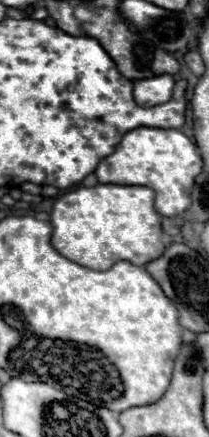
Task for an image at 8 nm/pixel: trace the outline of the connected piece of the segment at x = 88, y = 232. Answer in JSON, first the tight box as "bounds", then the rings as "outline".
{"bounds":[51,185,165,271],"outline":[[[95,185],[95,187],[77,187],[67,193],[63,193],[51,211],[51,223],[53,223],[53,247],[67,259],[95,269],[95,271],[107,271],[117,261],[129,261],[133,265],[147,265],[151,259],[157,259],[163,255],[165,245],[161,241],[163,229],[161,229],[161,215],[155,211],[153,205],[155,191],[149,187],[123,187],[123,185]]]}

